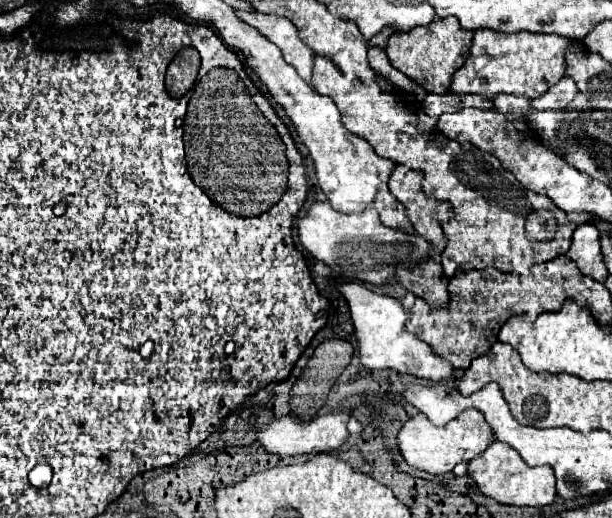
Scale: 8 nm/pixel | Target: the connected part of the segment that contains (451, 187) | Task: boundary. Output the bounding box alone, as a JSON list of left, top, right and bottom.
[313,54,591,278]

